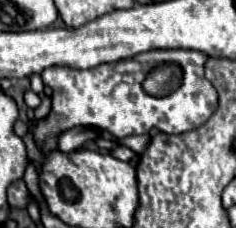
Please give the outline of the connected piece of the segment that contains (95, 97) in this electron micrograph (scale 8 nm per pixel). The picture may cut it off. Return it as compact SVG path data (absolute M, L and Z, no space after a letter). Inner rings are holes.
M155 50L135 60L143 62L143 68L139 72L117 72L117 64L99 64L87 70L69 66L51 66L43 70L41 78L53 90L53 108L49 116L39 120L35 126L33 138L37 146L43 152L55 150L57 138L65 130L75 126L107 130L117 140L133 134L145 134L149 132L149 128L157 128L165 134L183 134L203 126L209 120L209 116L217 110L217 92L213 84L205 78L207 54L197 50ZM179 68L183 70L183 78ZM143 90L147 94L143 94ZM151 94L167 96L155 98Z

